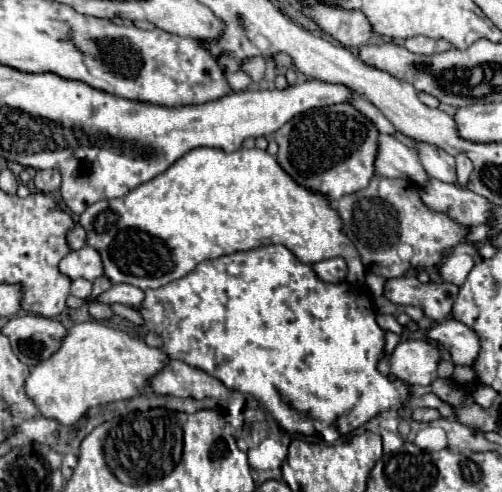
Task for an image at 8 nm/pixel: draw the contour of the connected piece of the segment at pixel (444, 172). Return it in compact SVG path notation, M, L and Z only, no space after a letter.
M416 142L416 152L418 152L418 158L428 176L440 178L442 182L456 182L454 156L450 156L442 148L426 144L426 142Z

